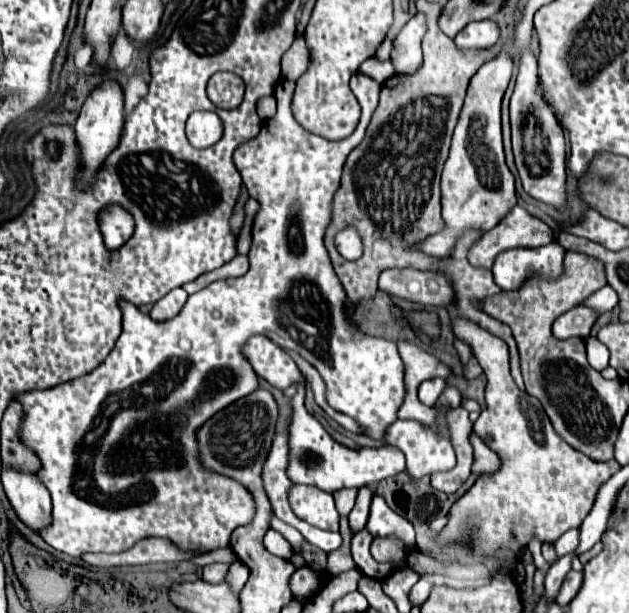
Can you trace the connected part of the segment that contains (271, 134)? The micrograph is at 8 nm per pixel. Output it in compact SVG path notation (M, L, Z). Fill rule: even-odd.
M353 75L351 77L351 91L357 97L363 113L361 113L361 119L359 119L359 125L357 125L355 133L349 135L349 137L345 137L345 139L341 139L341 141L327 141L323 137L306 131L295 121L291 110L295 87L296 82L287 81L287 79L281 79L277 83L277 89L275 89L277 113L275 113L275 117L269 119L269 121L265 121L265 125L263 125L261 133L257 135L257 139L251 139L251 141L243 143L235 151L235 157L233 157L235 159L235 165L237 165L237 169L239 169L239 173L243 177L243 183L245 183L245 187L249 191L249 197L253 197L261 205L259 211L257 211L257 215L255 215L253 231L251 231L253 233L253 243L251 243L251 249L249 249L249 255L247 255L249 257L249 271L243 277L237 277L237 279L215 281L209 287L205 287L203 291L199 291L197 295L191 295L189 301L187 301L187 307L181 309L179 317L173 317L173 319L163 321L163 323L153 321L149 315L141 313L135 305L123 303L121 305L121 311L123 311L123 331L121 331L121 337L117 339L117 343L115 343L113 351L107 355L107 359L93 373L89 373L85 377L79 377L79 379L73 379L69 383L57 385L57 387L47 389L47 391L29 391L29 393L19 393L17 395L17 401L23 405L23 421L21 421L21 429L19 429L19 439L21 439L21 443L27 449L31 449L39 457L41 469L37 471L37 477L49 489L51 499L53 499L53 523L47 529L41 531L41 537L51 547L55 547L57 551L63 551L63 553L73 555L73 557L79 557L81 553L89 553L89 551L93 551L93 553L99 553L99 551L103 551L103 553L119 553L119 551L129 549L139 539L145 539L145 537L161 537L161 539L171 541L181 551L193 551L195 555L203 555L203 553L215 551L219 547L227 547L233 529L239 527L239 525L245 525L245 523L249 523L253 519L255 505L253 505L253 499L251 499L249 491L245 491L237 481L233 481L229 477L215 475L215 473L203 469L201 463L199 463L199 457L197 457L197 441L195 441L197 429L209 417L213 417L213 413L221 411L229 403L233 403L239 397L245 397L245 395L249 395L249 393L253 393L257 389L257 375L255 375L253 367L249 365L249 361L241 353L241 347L245 345L245 341L251 335L269 337L277 345L289 347L289 349L297 351L303 359L307 359L319 371L319 375L325 381L325 397L327 397L327 403L335 411L341 411L341 413L353 417L357 423L361 423L371 439L381 441L381 437L385 435L385 429L393 421L397 421L397 409L401 405L401 397L405 395L405 391L403 391L403 361L399 357L397 345L393 341L389 341L389 339L371 337L371 335L361 333L359 325L349 315L349 305L345 301L347 295L345 295L343 285L339 283L339 279L337 279L337 275L335 275L335 271L331 267L327 249L323 245L323 235L325 235L325 229L327 229L329 217L331 217L331 199L333 199L333 193L339 189L339 179L341 179L343 163L345 163L349 151L353 147L357 147L363 141L363 137L365 137L365 129L367 129L367 125L371 121L371 115L373 115L373 111L377 107L377 101L379 101L379 89L381 89L381 85L377 81L373 81L371 77L365 77L365 75Z

